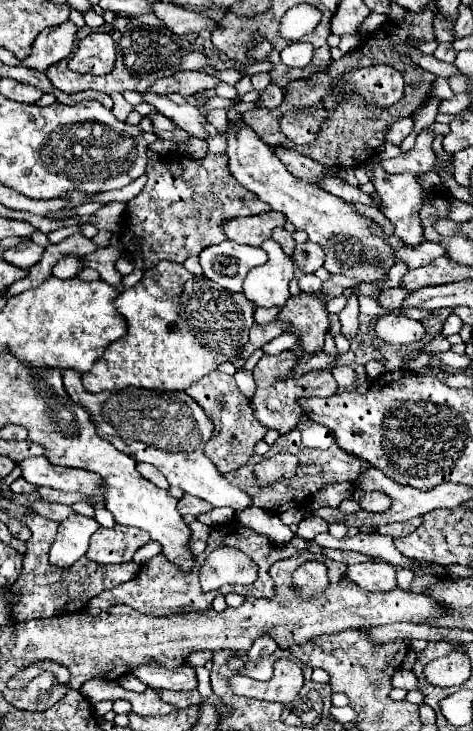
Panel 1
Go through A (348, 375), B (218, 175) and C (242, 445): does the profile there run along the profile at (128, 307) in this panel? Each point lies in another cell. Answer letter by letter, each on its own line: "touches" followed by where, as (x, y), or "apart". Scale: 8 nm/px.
A: apart
B: touches (164, 260)
C: touches (200, 379)

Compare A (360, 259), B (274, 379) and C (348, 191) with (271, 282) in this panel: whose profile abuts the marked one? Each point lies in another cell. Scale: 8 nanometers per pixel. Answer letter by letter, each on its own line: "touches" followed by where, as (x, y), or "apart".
A: apart
B: apart
C: apart

